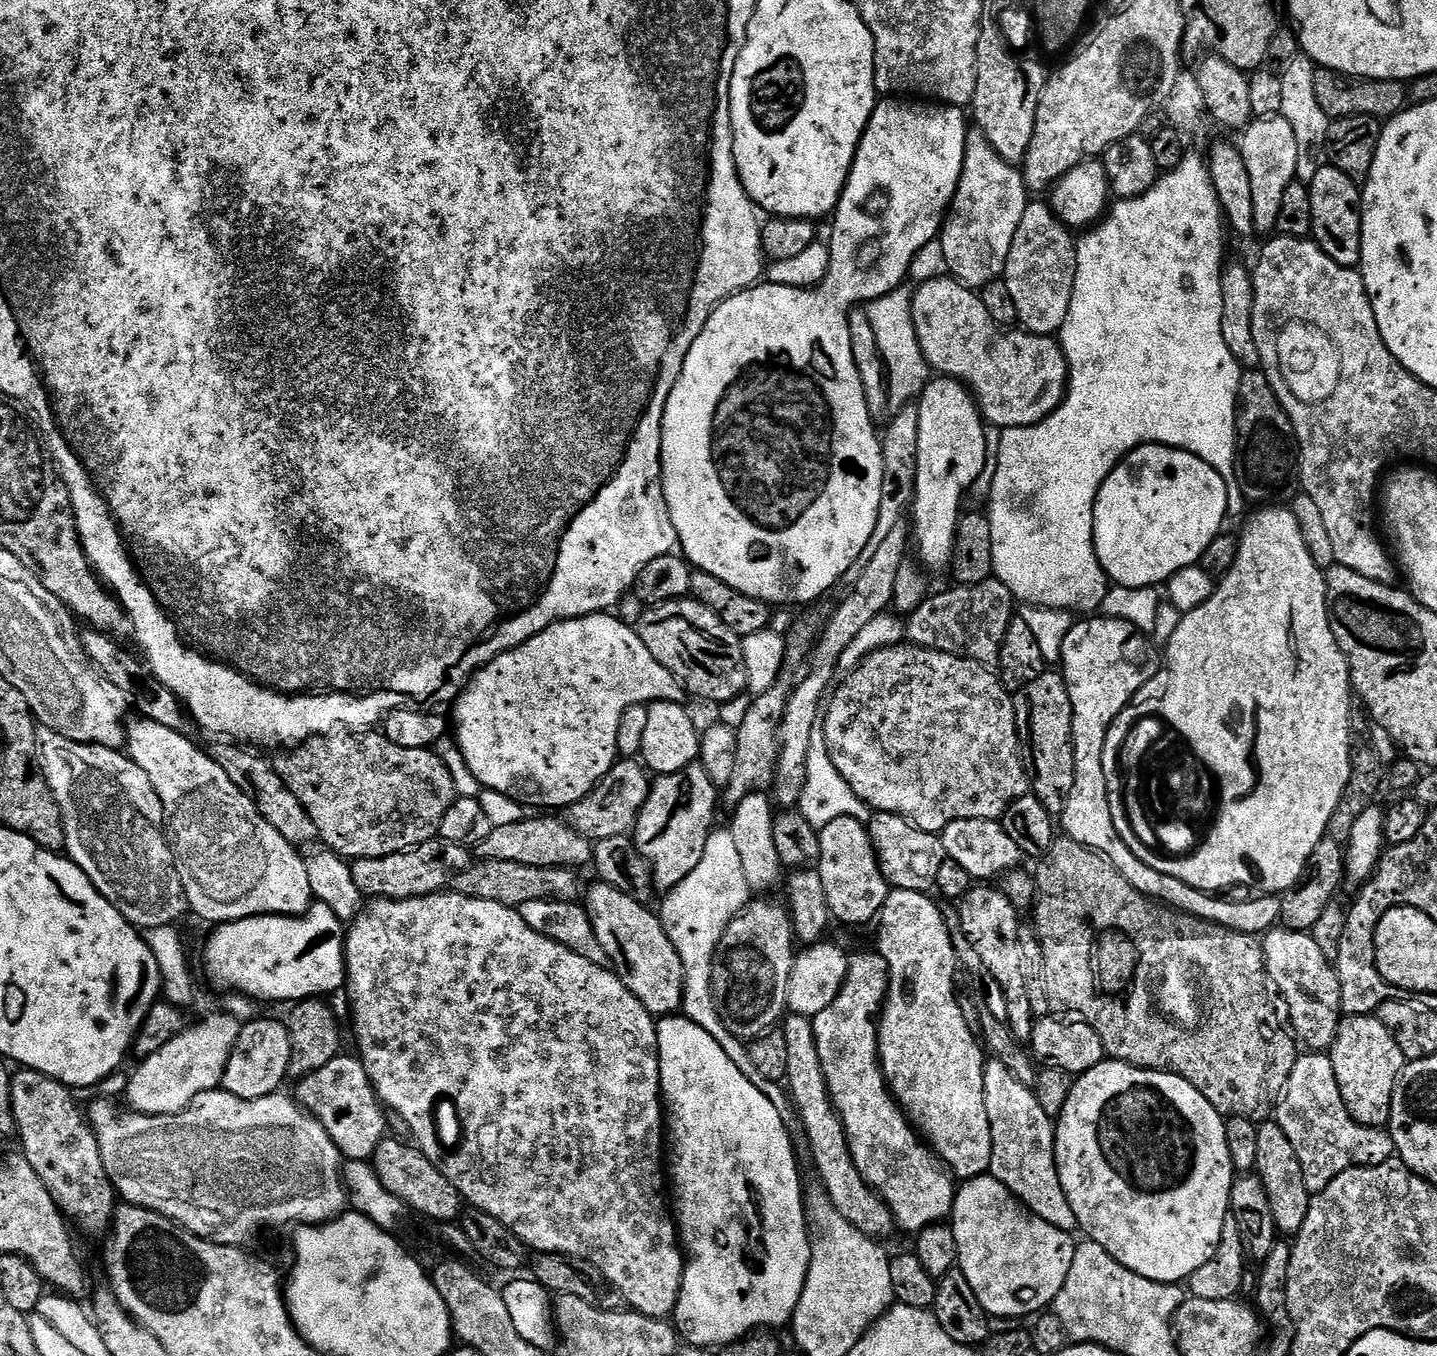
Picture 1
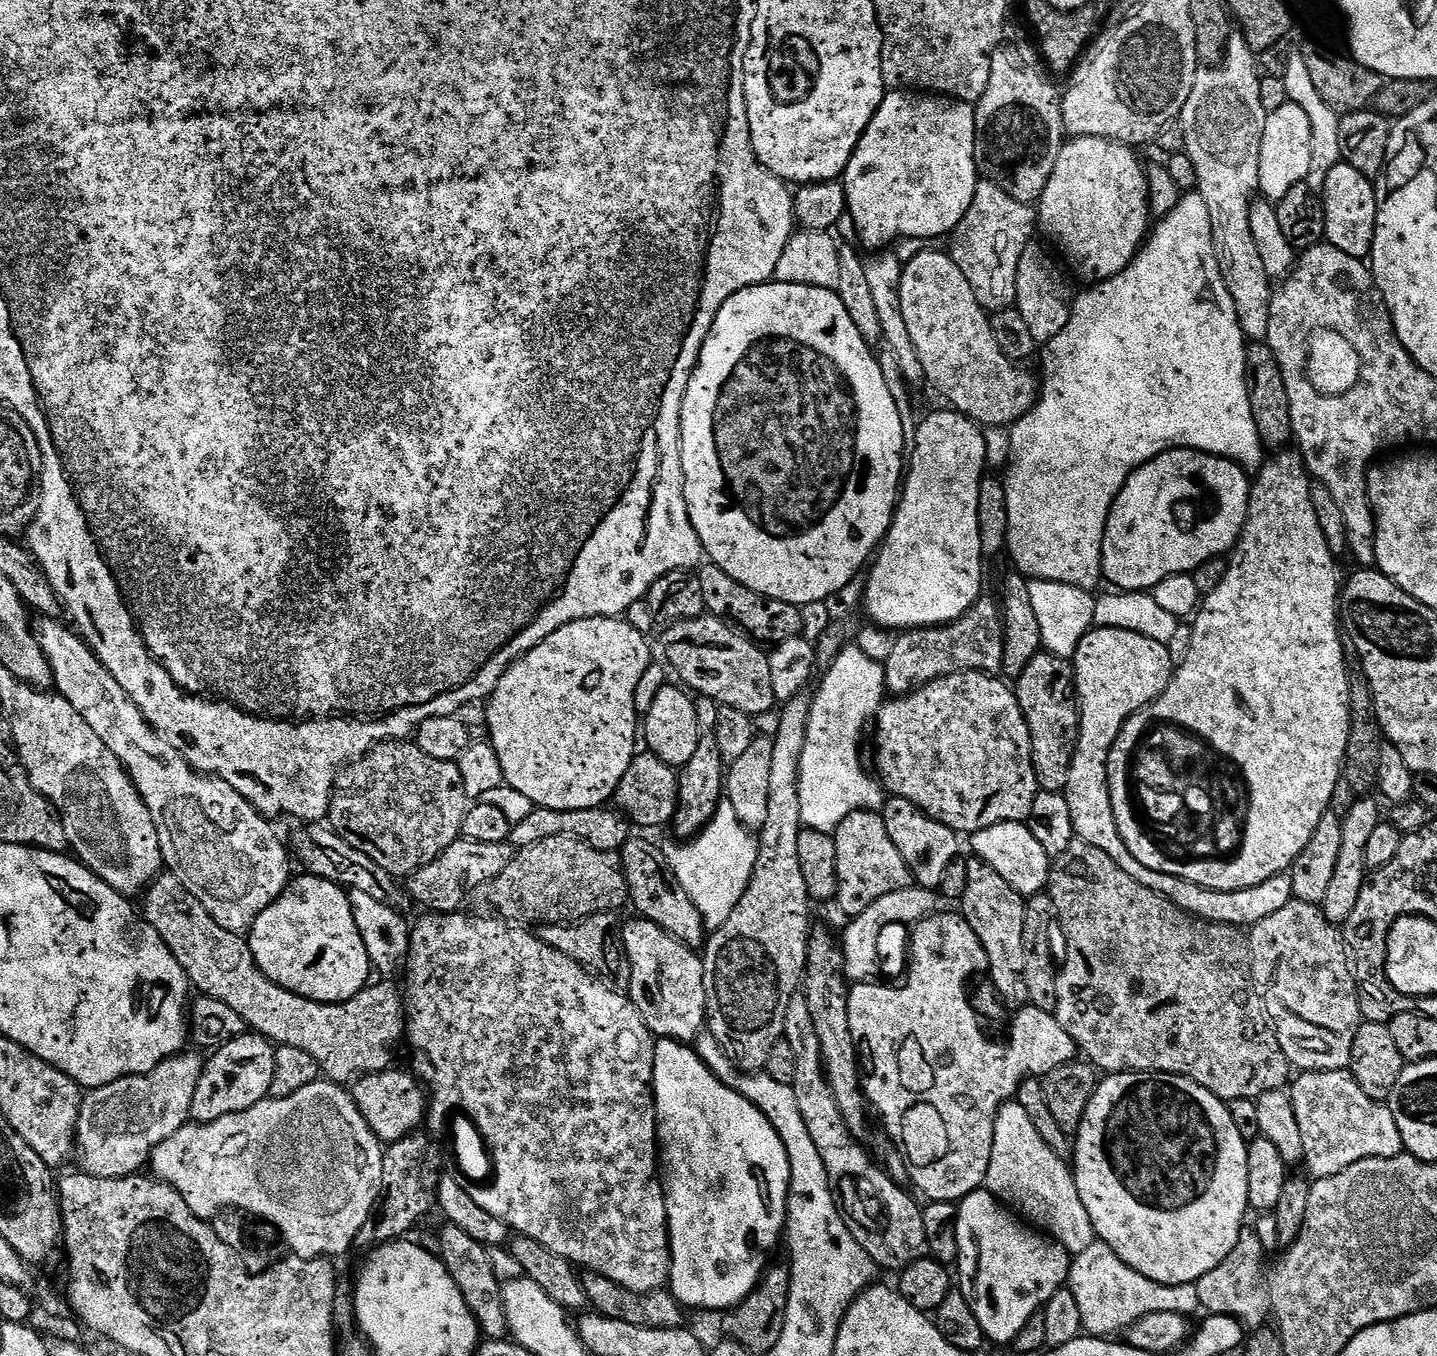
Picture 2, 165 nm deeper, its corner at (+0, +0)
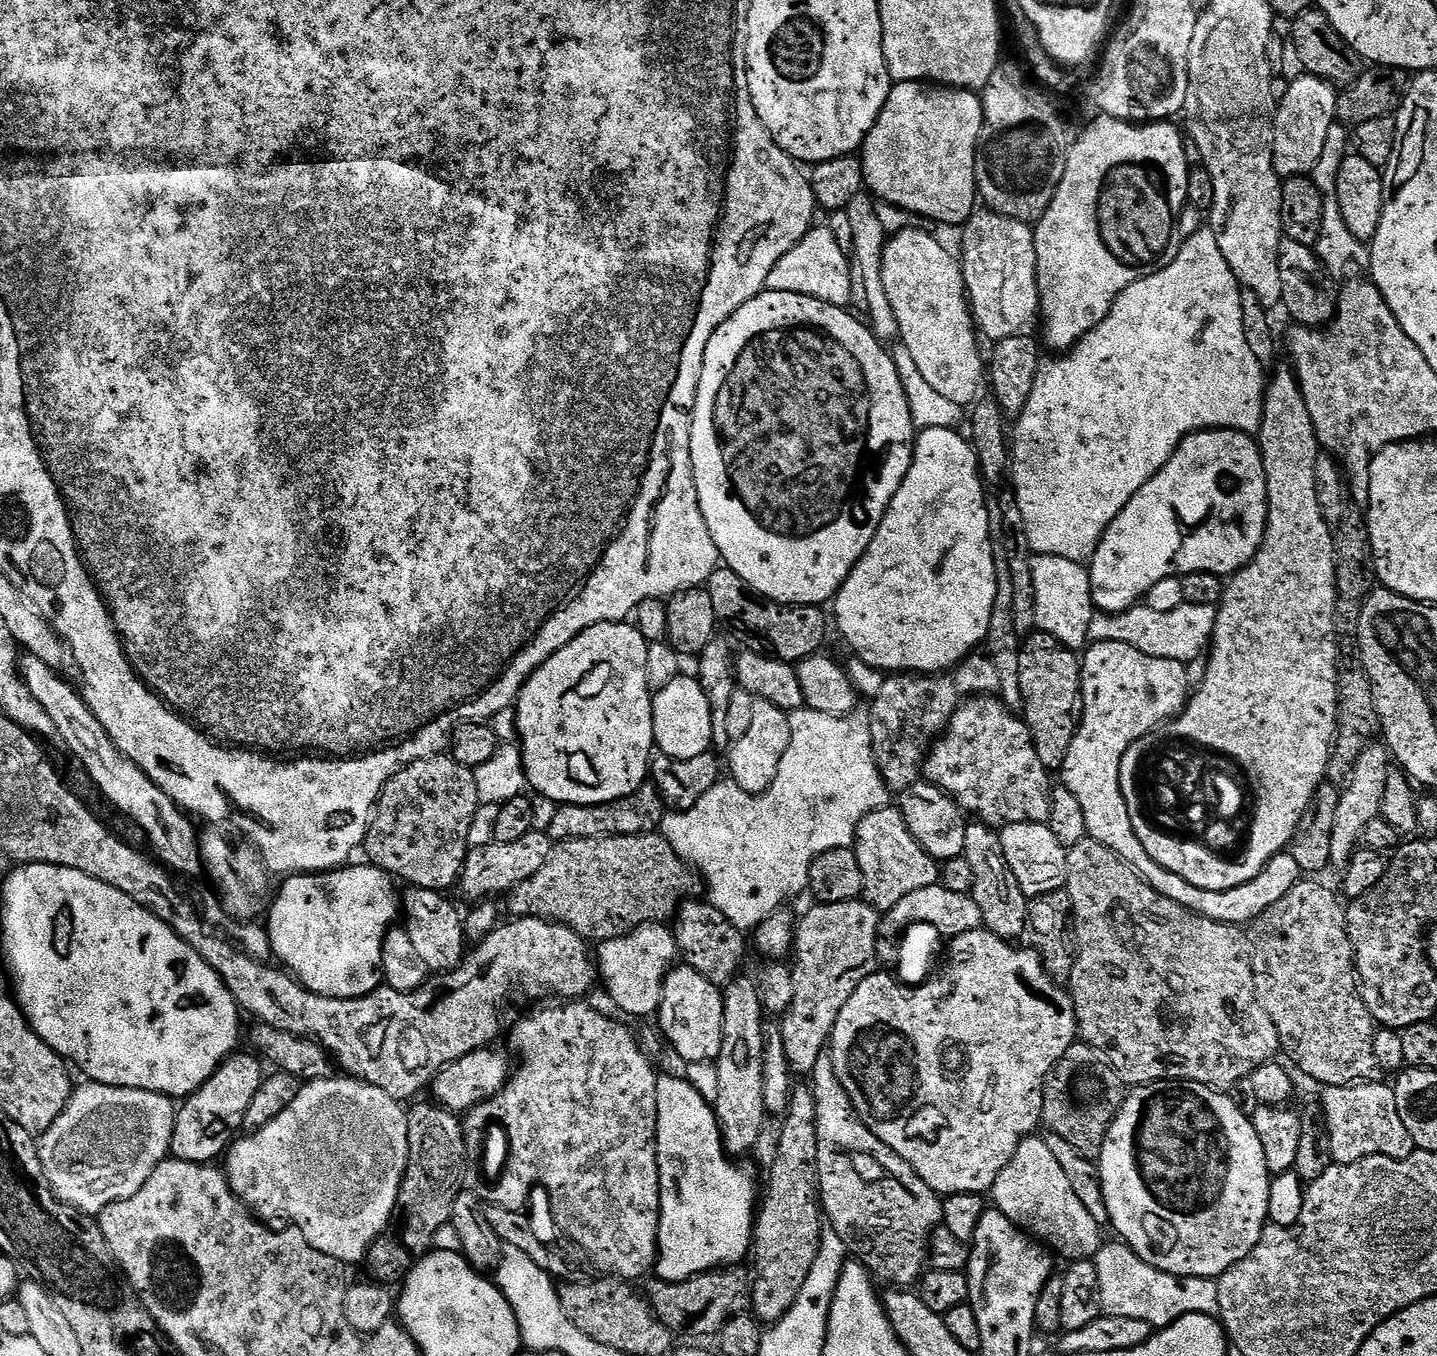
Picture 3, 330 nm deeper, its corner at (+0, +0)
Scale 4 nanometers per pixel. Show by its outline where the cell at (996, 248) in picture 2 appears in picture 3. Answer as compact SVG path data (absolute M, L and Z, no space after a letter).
M977 210L962 226L964 232L964 291L968 293L974 323L979 335L995 342L1002 338L1021 335L1040 311L1040 295L1036 281L1036 233L1027 224L991 210Z

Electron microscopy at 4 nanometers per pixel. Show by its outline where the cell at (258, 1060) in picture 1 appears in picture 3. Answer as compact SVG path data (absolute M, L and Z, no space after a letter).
M244 1051L229 1056L193 1096L187 1097L177 1107L171 1150L175 1159L212 1164L219 1156L221 1159L232 1141L237 1139L238 1133L244 1128L246 1106L250 1106L254 1094L258 1094L258 1086L262 1086L266 1075L265 1065L251 1051Z

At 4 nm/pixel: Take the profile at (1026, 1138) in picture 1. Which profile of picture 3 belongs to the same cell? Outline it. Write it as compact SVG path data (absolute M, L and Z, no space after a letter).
M1039 1135L1027 1136L1018 1150L1014 1150L1014 1158L1010 1158L1010 1162L1006 1162L1006 1170L998 1174L990 1196L996 1199L993 1200L995 1207L1006 1214L1006 1218L1051 1249L1057 1257L1065 1256L1065 1261L1075 1262L1092 1260L1098 1254L1102 1243L1102 1225L1094 1222L1086 1206L1082 1206L1062 1166L1058 1166L1054 1154L1050 1154L1050 1146L1046 1146Z

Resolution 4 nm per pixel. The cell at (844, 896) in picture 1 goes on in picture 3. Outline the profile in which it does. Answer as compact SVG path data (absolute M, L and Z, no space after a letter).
M899 807L879 808L866 814L856 831L854 847L858 866L862 866L863 899L881 913L898 906L906 894L914 894L914 890L926 890L926 886L940 883L940 864L914 838Z

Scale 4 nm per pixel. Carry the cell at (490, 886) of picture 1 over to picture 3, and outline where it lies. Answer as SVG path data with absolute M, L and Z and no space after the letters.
M656 832L641 836L599 836L598 838L578 838L561 840L552 849L552 857L526 882L518 882L507 893L508 908L516 918L536 916L539 920L554 920L577 932L589 942L603 942L610 938L624 936L643 924L668 922L675 917L677 909L702 888L702 880L694 874L684 861L666 842L666 838Z

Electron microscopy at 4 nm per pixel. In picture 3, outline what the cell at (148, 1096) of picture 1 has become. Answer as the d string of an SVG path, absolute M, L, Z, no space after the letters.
M84 1082L81 1088L79 1085L69 1098L66 1110L62 1110L54 1126L43 1132L38 1140L42 1166L52 1192L64 1204L89 1214L99 1214L106 1206L138 1194L153 1170L163 1160L169 1159L176 1110L173 1097L150 1090L119 1088L91 1082Z

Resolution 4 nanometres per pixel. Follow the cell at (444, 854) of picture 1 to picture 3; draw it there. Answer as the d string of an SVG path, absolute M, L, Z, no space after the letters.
M533 830L527 832L523 838L518 838L515 842L498 842L492 840L488 844L480 844L469 847L468 856L464 859L464 865L460 871L458 881L458 892L461 892L468 902L480 902L491 892L501 892L507 894L511 892L518 882L526 882L526 878L538 874L542 866L552 857L554 841L547 831Z

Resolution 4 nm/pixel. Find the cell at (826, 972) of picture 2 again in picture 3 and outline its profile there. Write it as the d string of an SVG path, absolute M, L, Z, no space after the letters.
M831 1055L818 1058L818 1063L810 1073L810 1087L816 1107L816 1129L818 1130L818 1158L816 1178L818 1195L823 1215L830 1223L831 1231L842 1238L849 1253L868 1267L877 1281L885 1280L888 1286L912 1286L926 1271L930 1260L930 1235L941 1227L944 1219L944 1201L918 1178L918 1174L886 1142L882 1142L860 1121L850 1100L850 1094L838 1080Z

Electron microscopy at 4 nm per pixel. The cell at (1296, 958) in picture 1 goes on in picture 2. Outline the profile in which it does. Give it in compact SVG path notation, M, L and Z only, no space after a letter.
M1293 898L1270 918L1251 925L1247 933L1252 959L1252 983L1257 993L1264 992L1262 1008L1276 1030L1276 1037L1289 1065L1300 1072L1342 1072L1352 1067L1354 1038L1362 1017L1356 993L1356 978L1350 967L1350 953L1343 931L1331 924L1319 904Z

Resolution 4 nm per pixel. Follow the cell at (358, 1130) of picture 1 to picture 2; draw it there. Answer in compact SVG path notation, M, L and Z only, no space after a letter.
M411 1071L375 1072L369 1076L362 1076L351 1085L352 1101L362 1110L366 1122L378 1139L385 1145L398 1142L404 1136L413 1135L416 1128L425 1123L426 1113L430 1103L423 1083Z

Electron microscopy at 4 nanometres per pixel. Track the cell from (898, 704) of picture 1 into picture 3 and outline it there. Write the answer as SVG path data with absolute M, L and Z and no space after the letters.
M992 694L969 698L952 715L944 735L932 745L924 776L929 784L939 784L948 796L954 797L958 806L969 817L981 824L990 824L999 830L1005 824L1047 824L1050 818L1050 798L1053 781L1048 781L1049 769L1042 766L1038 750L1034 750L1028 725L1003 700Z

